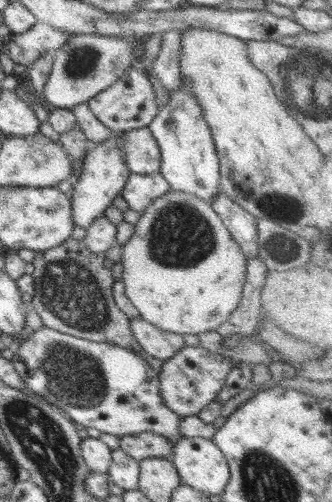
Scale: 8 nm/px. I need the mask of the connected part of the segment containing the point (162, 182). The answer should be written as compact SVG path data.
M130 172L121 195L130 206L130 210L142 214L154 203L154 199L160 199L170 191L170 184L160 172L150 175Z

